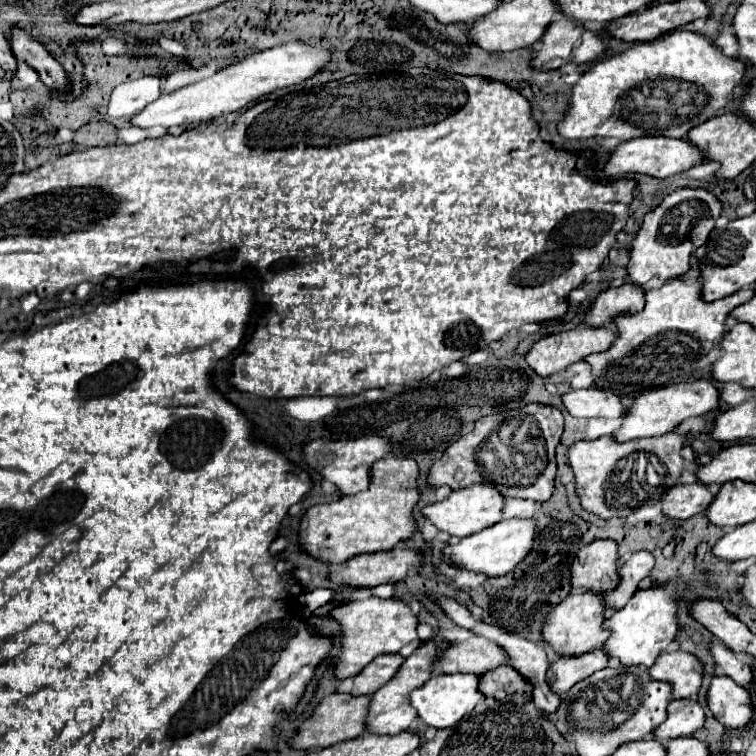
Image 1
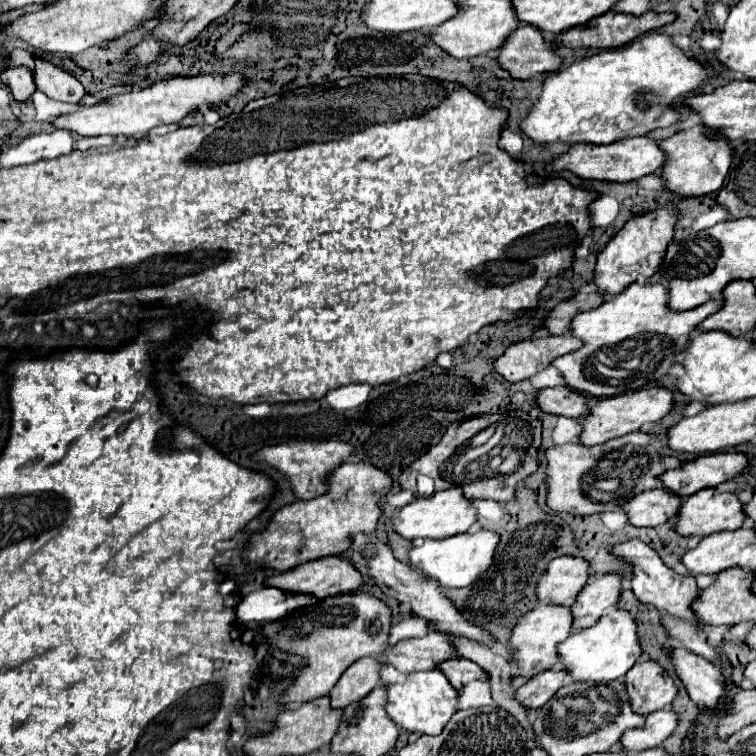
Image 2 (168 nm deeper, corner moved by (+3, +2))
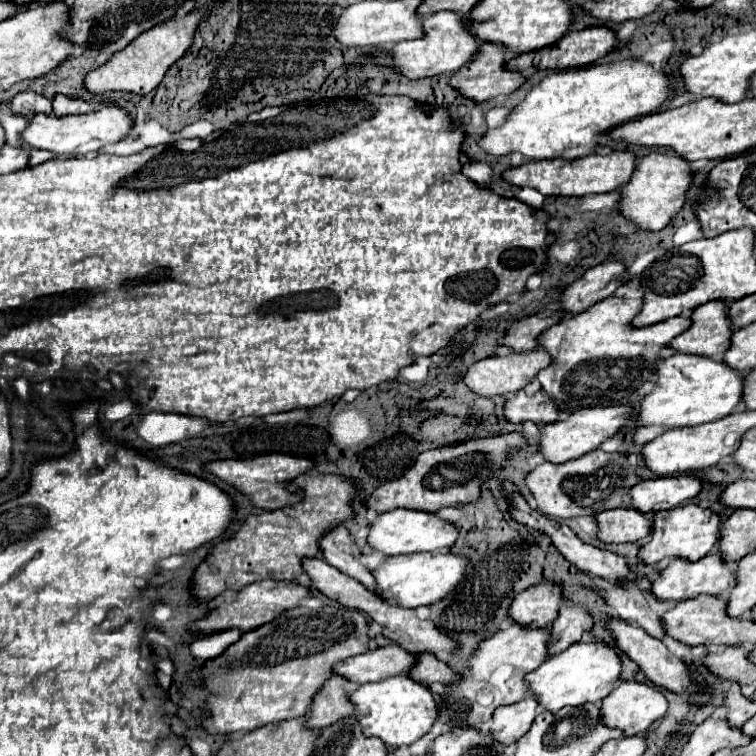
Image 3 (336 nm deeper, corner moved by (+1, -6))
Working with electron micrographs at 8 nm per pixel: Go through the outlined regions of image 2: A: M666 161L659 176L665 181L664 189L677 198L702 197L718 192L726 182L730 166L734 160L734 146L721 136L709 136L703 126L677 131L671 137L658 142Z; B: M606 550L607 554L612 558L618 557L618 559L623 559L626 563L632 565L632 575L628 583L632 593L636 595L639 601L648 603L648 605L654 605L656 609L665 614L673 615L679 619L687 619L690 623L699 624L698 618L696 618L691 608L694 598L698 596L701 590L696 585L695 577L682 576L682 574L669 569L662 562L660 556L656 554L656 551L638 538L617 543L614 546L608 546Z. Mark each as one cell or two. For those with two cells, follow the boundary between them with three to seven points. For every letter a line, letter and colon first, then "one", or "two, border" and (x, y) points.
A: one
B: one

